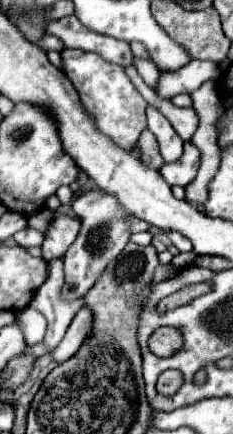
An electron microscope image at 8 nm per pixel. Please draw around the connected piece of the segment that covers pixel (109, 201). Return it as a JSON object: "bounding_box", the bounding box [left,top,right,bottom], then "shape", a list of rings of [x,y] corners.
{"bounding_box":[63,191,131,299],"shape":[[[87,191],[79,199],[75,199],[71,207],[75,215],[83,221],[81,221],[79,239],[75,239],[75,243],[69,247],[67,255],[63,257],[63,265],[65,265],[63,295],[67,295],[67,299],[77,299],[83,297],[95,285],[95,279],[101,275],[107,263],[123,251],[123,247],[129,243],[131,231],[125,221],[125,215],[129,211],[113,195],[107,195],[105,191]]]}

